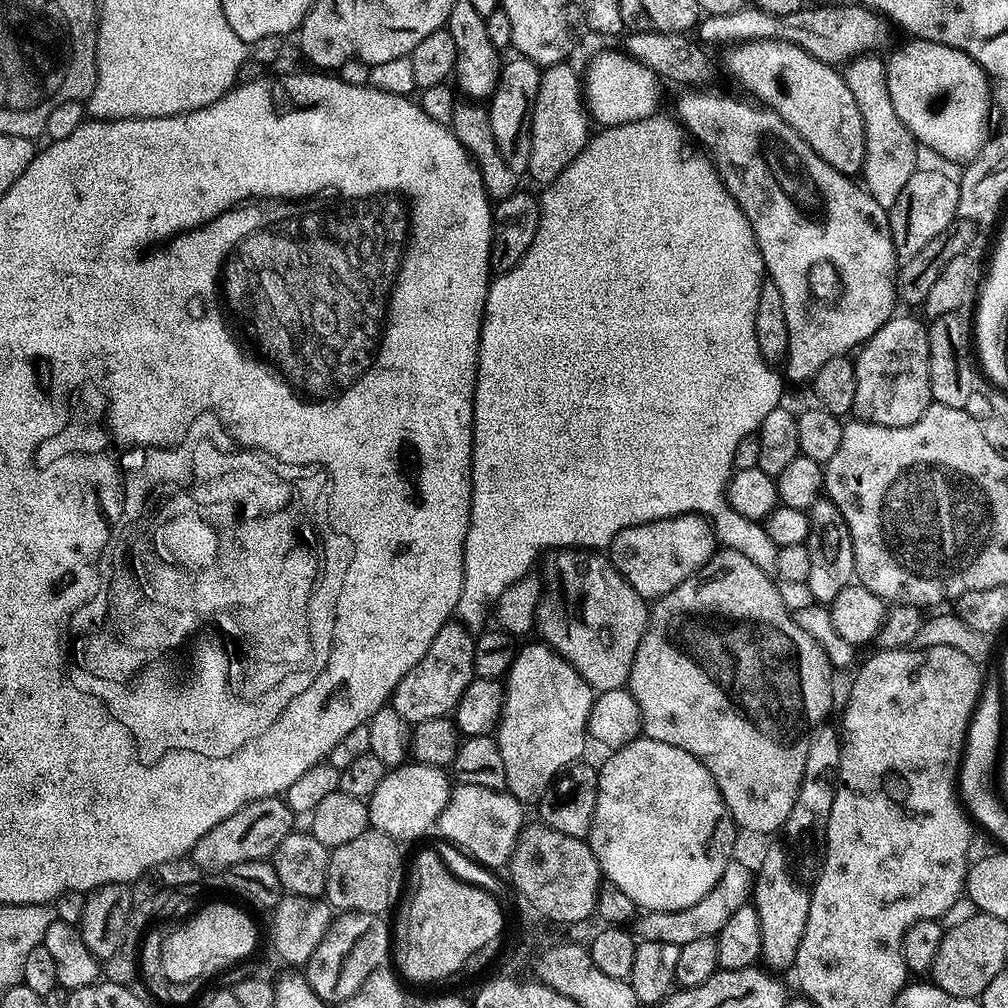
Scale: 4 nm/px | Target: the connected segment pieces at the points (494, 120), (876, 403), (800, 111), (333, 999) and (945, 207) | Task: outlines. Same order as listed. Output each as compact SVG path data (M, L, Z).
M515 58L503 65L496 89L492 92L487 105L490 118L490 130L494 130L494 142L498 142L498 150L502 154L502 162L514 170L517 178L523 177L528 171L530 162L530 126L534 102L538 98L541 65L532 60Z
M893 315L855 353L856 381L854 382L855 419L868 424L901 428L910 426L926 414L934 402L928 355L928 329L923 319Z
M773 38L746 40L728 49L729 70L757 96L755 99L763 107L779 114L817 156L849 178L863 169L862 114L850 86L833 65L812 57L790 41Z
M341 911L329 925L322 940L314 946L314 954L310 954L306 965L306 975L308 985L314 990L314 994L318 994L318 998L324 1000L325 1005L335 1006L338 1002L350 998L350 994L354 994L358 986L362 986L362 982L370 978L370 970L389 959L388 928L384 925L384 919L383 915L374 912Z
M917 167L910 182L902 186L898 202L894 202L888 212L888 225L892 228L892 241L897 257L907 258L918 254L922 246L926 246L926 242L945 235L957 219L959 201L960 181L955 175L951 176L940 168Z

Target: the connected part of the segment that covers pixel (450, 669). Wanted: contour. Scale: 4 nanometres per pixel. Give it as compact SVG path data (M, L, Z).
M466 623L444 624L442 630L434 634L434 642L430 642L430 650L422 654L418 666L414 666L414 670L410 670L402 682L398 682L392 692L391 708L402 714L409 726L421 724L430 718L448 716L462 698L468 683L476 676L475 646L476 640Z

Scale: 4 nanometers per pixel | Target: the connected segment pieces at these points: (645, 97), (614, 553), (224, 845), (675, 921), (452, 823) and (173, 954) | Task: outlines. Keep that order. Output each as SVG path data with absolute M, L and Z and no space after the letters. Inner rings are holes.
M627 51L600 52L582 72L582 100L586 112L597 125L611 126L657 115L661 77Z
M685 512L683 516L651 520L649 524L622 530L608 545L606 552L612 565L624 575L630 586L634 586L640 597L646 602L655 602L686 582L686 578L695 576L717 548L712 521L705 515Z
M280 796L255 800L230 814L230 818L218 822L218 826L214 826L206 834L202 834L202 838L192 848L190 858L204 874L222 874L230 866L238 866L238 862L268 860L282 842L282 838L294 831L292 819L292 809Z
M731 859L726 870L722 870L722 878L718 878L710 894L706 894L694 906L686 906L677 912L641 911L634 921L635 935L646 942L670 942L678 945L694 942L698 938L717 936L722 926L726 926L726 921L738 910L742 910L744 904L752 900L753 887L753 869L742 866L742 862Z
M459 783L450 793L449 802L437 820L440 836L485 867L496 870L505 867L517 835L525 825L524 804L505 789Z
M239 903L232 904L208 904L200 908L189 920L184 920L169 936L163 937L160 945L162 954L162 970L166 970L166 978L177 986L188 984L191 980L200 980L203 976L212 976L239 960L244 960L256 948L256 924L243 912L245 909Z

